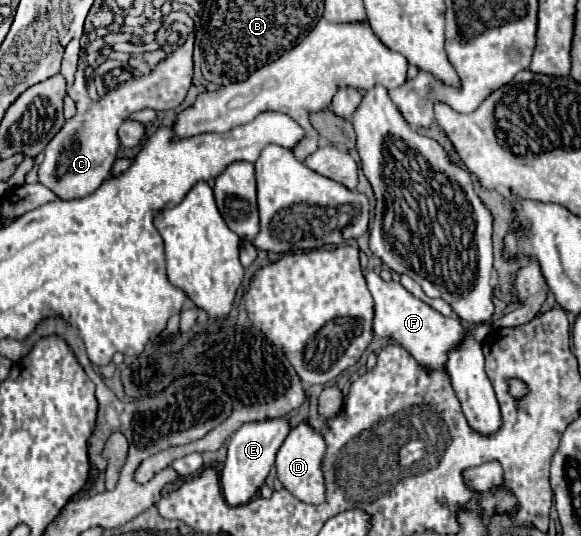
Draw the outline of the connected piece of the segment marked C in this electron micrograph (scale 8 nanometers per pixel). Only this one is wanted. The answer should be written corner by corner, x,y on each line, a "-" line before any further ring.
191,33
180,49
160,61
148,75
132,77
130,81
120,84
116,91
106,93
106,97
100,97
98,101
92,101
88,95
84,72
87,62
79,61
74,85
68,89
68,95
74,99
78,113
76,117
66,121
58,135
46,145
44,161
38,167
38,181
62,201
82,199
94,193
102,185
102,181
108,179
110,169
116,161
116,151
120,147
118,127
124,123
124,119
130,113
142,109
176,109
184,101
192,85
194,42
195,34

